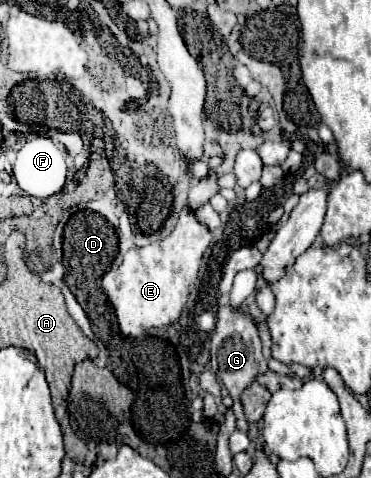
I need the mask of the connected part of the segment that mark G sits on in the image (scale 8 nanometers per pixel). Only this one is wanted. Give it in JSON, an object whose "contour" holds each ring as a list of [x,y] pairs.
{"contour":[[[221,305],[217,311],[217,323],[211,335],[211,369],[217,375],[219,383],[227,390],[229,396],[233,399],[233,413],[237,417],[237,429],[247,433],[249,431],[249,423],[243,415],[243,407],[241,407],[241,394],[247,388],[251,381],[255,381],[257,375],[263,375],[269,371],[267,361],[261,353],[261,339],[259,339],[259,331],[249,315],[247,309],[243,307],[231,307]]]}

